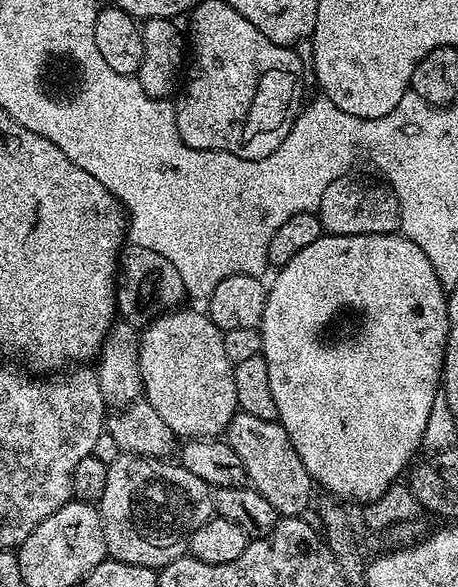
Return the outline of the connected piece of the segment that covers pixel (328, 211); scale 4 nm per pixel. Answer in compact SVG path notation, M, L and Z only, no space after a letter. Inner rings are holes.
M343 175L323 190L317 209L322 231L330 236L396 233L402 227L401 203L396 193L386 185L371 185L351 176Z

